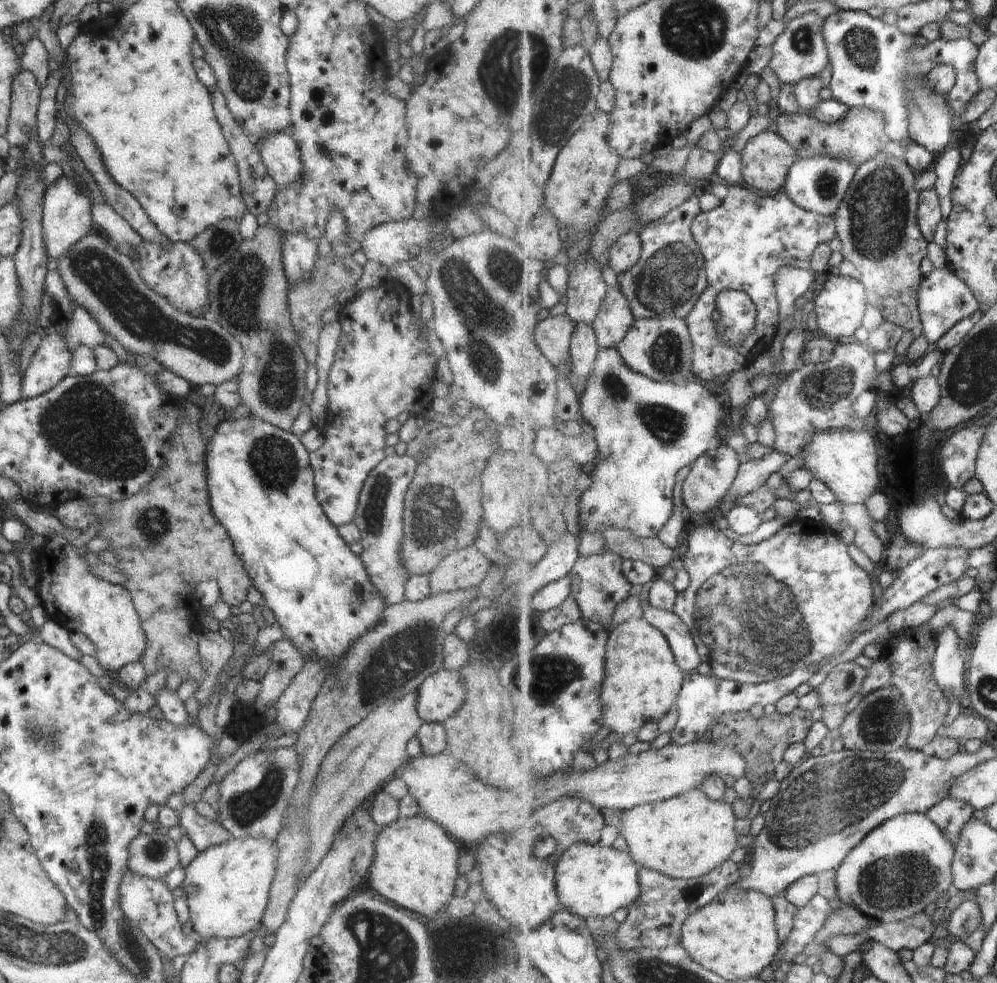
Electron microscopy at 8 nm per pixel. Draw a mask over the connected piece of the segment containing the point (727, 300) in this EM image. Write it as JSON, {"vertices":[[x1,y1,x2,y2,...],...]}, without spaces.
{"vertices":[[722,290,717,297,718,328,730,346,742,344,759,325,758,306,748,292]]}

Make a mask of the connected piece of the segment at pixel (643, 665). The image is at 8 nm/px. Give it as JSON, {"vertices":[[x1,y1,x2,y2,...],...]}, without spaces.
{"vertices":[[645,618,632,619,611,631,608,652,608,676,602,690,605,726,628,735,647,722,661,721,677,708,686,674,678,664,668,636]]}

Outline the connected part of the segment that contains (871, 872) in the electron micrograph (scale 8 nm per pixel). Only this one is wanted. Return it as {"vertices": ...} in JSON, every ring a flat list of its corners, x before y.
{"vertices":[[907,813,896,816,866,837,865,842,850,854,837,871,840,899,882,923,904,922,920,912,933,909,935,902,940,900,938,898,955,888,953,865,956,854,957,846,950,842,942,826,938,826,938,822,928,814]]}

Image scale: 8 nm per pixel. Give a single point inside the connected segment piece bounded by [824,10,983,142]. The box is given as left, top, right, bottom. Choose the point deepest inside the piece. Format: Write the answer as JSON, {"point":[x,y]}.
{"point":[873,61]}

